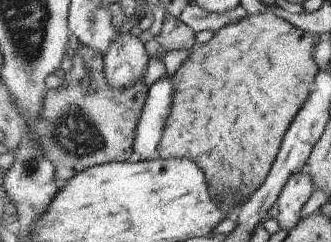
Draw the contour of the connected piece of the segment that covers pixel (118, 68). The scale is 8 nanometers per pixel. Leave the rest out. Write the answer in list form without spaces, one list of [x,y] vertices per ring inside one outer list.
[[[127,32],[110,45],[106,54],[106,74],[113,87],[125,89],[143,79],[152,58],[146,45],[138,32]]]

